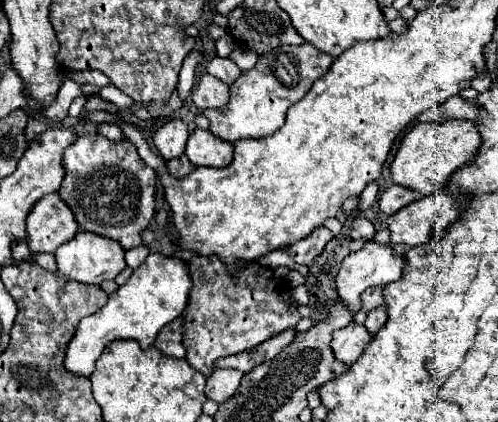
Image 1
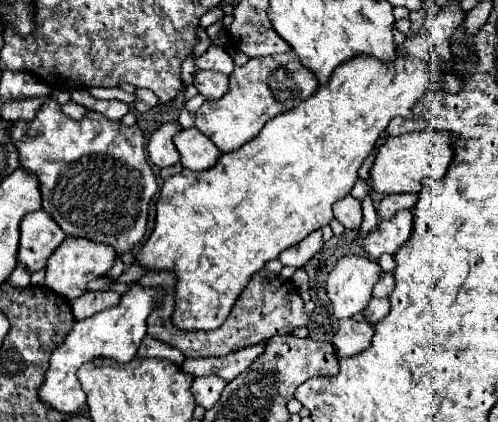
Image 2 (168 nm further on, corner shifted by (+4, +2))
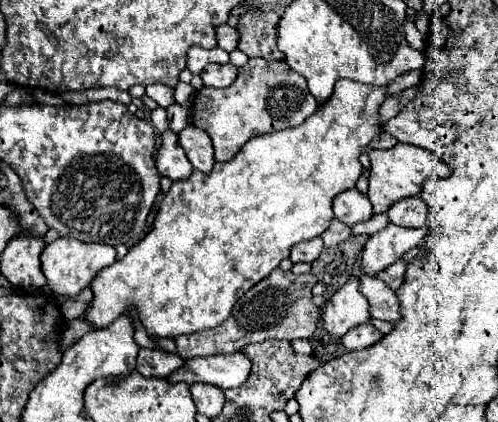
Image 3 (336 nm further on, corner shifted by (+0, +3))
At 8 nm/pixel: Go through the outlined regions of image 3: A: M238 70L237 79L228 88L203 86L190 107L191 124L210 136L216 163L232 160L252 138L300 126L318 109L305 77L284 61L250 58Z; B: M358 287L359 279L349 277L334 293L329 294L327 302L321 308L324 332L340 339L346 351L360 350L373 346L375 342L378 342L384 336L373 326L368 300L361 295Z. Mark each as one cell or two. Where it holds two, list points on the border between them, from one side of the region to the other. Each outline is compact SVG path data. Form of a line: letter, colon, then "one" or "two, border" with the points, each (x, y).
A: one
B: two, border (370, 321), (353, 327), (339, 338)

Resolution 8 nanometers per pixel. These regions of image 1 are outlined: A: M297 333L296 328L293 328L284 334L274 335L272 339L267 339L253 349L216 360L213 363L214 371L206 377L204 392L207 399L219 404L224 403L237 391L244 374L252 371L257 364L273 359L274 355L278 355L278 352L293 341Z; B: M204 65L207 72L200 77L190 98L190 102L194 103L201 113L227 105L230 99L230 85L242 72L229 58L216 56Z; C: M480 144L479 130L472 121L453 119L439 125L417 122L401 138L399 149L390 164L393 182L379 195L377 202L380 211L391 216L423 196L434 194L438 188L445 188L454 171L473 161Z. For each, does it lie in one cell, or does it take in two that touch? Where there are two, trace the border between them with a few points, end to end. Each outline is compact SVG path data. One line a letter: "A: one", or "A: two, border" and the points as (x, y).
A: two, border (214, 368), (233, 368), (244, 373)
B: two, border (206, 73), (208, 72), (221, 78), (229, 86)
C: two, border (392, 184), (401, 184), (417, 190), (423, 195)

